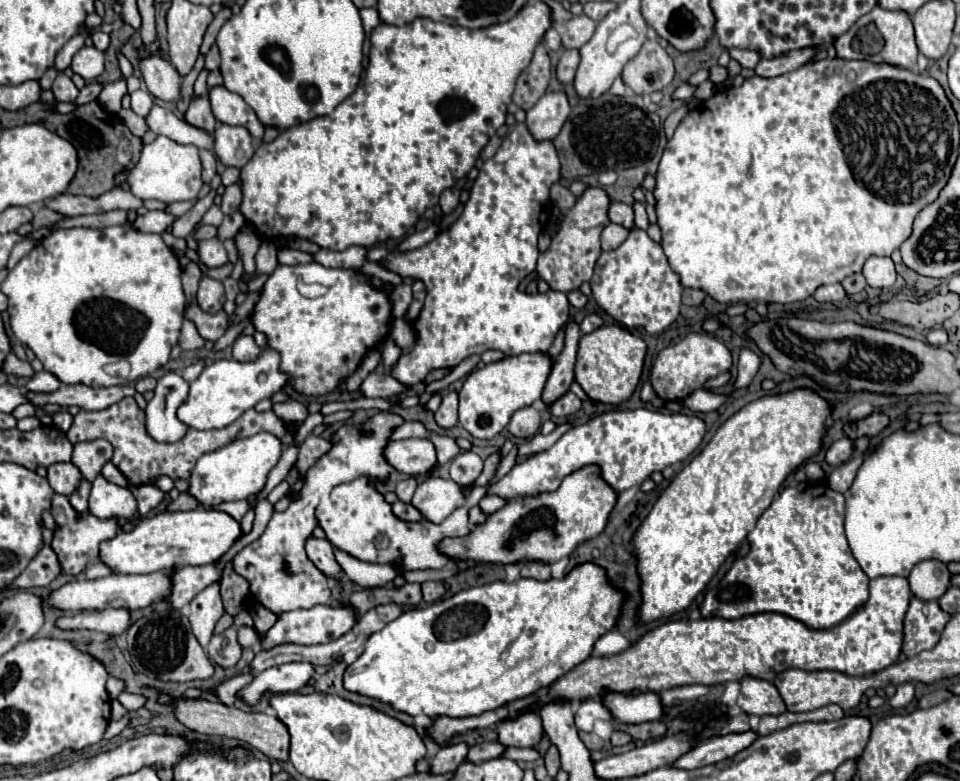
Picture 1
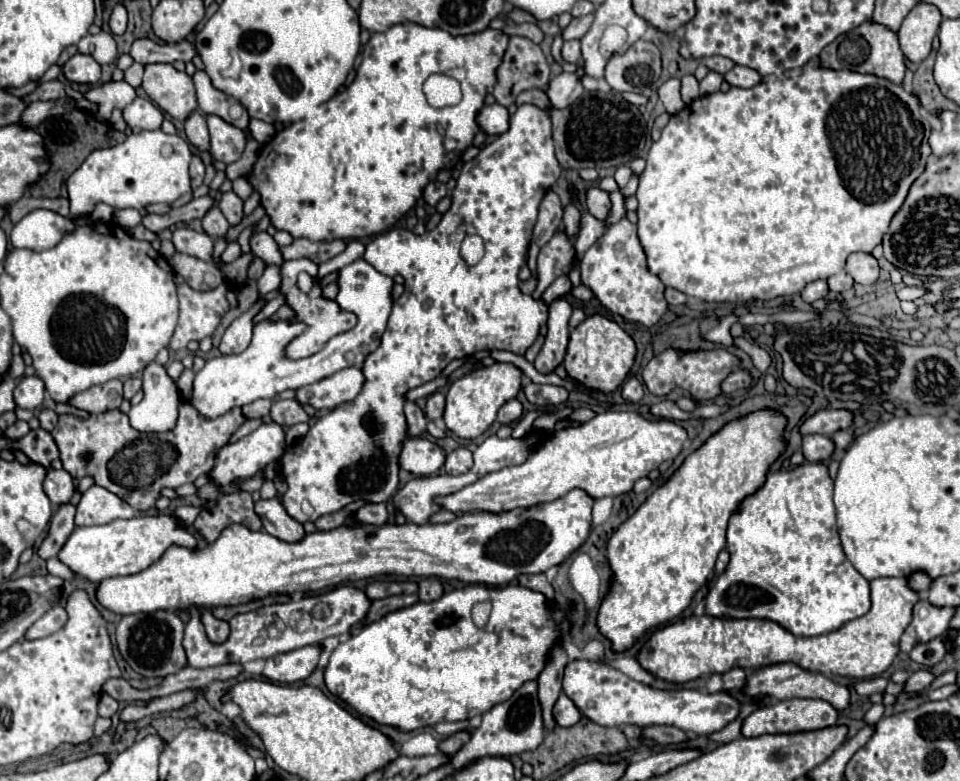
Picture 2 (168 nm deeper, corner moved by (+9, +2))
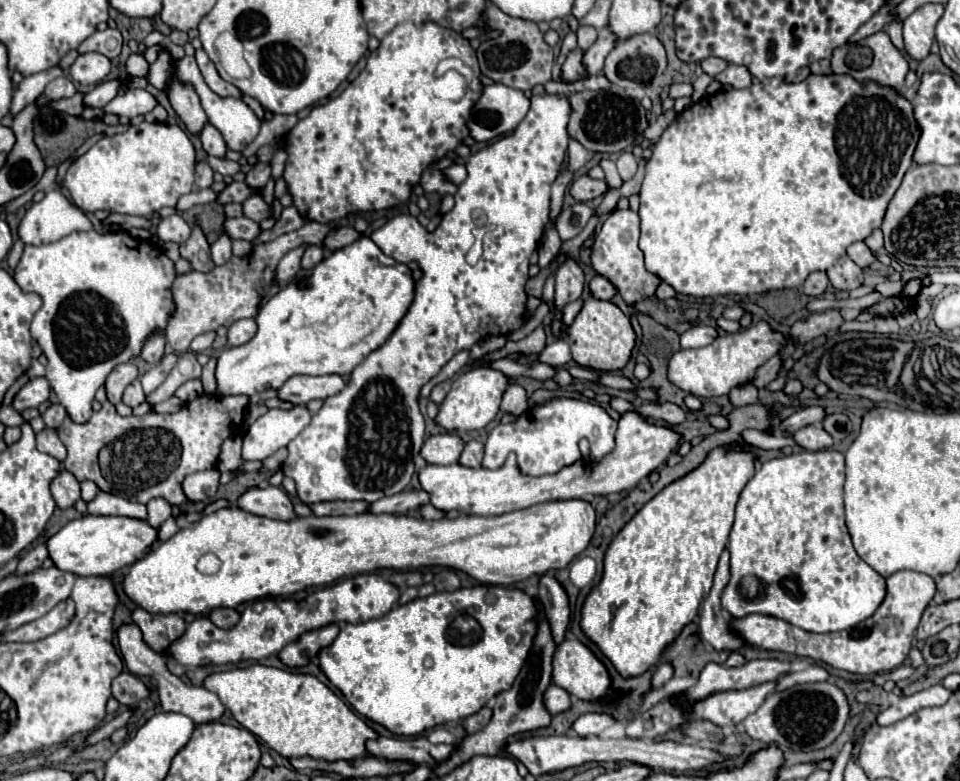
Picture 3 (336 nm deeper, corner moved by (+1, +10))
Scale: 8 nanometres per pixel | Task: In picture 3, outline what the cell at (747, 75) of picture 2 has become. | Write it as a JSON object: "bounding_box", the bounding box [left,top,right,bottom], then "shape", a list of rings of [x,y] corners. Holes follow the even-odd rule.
{"bounding_box":[714,65,752,89],"shape":[[[728,65],[728,67],[726,67],[722,73],[718,73],[714,79],[716,79],[718,83],[722,83],[722,85],[732,85],[734,89],[750,87],[750,81],[752,81],[748,69],[742,67],[742,65]]]}

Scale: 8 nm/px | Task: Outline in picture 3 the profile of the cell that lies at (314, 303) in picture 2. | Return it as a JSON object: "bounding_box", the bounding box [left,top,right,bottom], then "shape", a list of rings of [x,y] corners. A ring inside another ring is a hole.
{"bounding_box":[302,245,324,269],"shape":[[[310,245],[310,247],[304,251],[304,257],[302,257],[302,267],[304,267],[304,269],[310,269],[310,265],[316,265],[322,257],[324,257],[322,247],[318,247],[318,245]]]}

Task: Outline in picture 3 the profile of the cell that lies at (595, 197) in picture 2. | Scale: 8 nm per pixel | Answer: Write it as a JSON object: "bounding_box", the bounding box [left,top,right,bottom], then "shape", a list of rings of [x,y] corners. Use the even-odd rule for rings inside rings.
{"bounding_box":[570,175,608,201],"shape":[[[580,175],[572,185],[570,185],[570,195],[576,201],[590,201],[594,197],[600,197],[608,189],[606,181],[596,181],[590,179],[588,175]]]}

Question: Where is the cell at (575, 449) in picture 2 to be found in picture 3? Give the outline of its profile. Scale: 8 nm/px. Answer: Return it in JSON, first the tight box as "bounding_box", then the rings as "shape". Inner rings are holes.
{"bounding_box":[418,413,680,515],"shape":[[[624,413],[618,421],[616,431],[616,449],[606,455],[600,463],[594,465],[592,471],[584,469],[584,463],[590,461],[588,455],[588,441],[580,441],[580,451],[584,455],[584,461],[574,463],[560,473],[554,475],[542,475],[542,477],[528,477],[520,475],[518,467],[512,459],[506,461],[500,469],[472,469],[464,467],[460,463],[452,465],[424,465],[418,469],[418,479],[422,491],[430,495],[430,503],[440,511],[460,511],[464,515],[504,515],[510,511],[526,509],[538,503],[546,501],[566,501],[566,499],[584,499],[588,495],[610,495],[620,493],[624,489],[632,489],[638,485],[648,473],[652,473],[660,463],[668,459],[672,449],[676,447],[680,435],[674,433],[668,427],[652,425],[646,419],[642,419],[638,413]]]}

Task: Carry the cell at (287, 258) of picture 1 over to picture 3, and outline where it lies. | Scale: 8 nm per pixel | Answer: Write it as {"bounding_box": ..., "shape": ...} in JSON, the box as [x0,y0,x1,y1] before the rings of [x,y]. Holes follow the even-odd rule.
{"bounding_box":[222,217,260,241],"shape":[[[226,217],[222,229],[230,239],[246,239],[246,241],[254,241],[260,233],[258,223],[250,221],[248,217]]]}

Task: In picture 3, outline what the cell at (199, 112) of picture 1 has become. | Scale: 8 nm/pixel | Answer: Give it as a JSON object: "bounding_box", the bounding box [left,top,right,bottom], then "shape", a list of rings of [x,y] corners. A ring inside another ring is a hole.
{"bounding_box":[200,123,228,159],"shape":[[[206,123],[202,133],[200,133],[200,139],[202,139],[202,145],[204,145],[208,155],[214,155],[214,157],[220,157],[220,159],[226,157],[228,147],[226,147],[226,141],[224,141],[224,137],[220,135],[220,131],[216,127]]]}

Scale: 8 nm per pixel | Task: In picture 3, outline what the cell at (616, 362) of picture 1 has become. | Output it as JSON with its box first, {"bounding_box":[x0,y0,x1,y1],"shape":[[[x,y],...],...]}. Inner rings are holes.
{"bounding_box":[568,295,634,371],"shape":[[[592,295],[584,299],[580,313],[576,315],[574,323],[568,327],[568,343],[572,349],[572,357],[580,367],[588,367],[594,371],[614,371],[622,369],[632,353],[634,347],[634,329],[630,319],[610,301],[594,299]]]}

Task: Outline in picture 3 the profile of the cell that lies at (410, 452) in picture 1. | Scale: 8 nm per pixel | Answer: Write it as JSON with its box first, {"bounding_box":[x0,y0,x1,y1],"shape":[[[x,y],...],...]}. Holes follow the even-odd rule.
{"bounding_box":[420,433,464,465],"shape":[[[444,433],[428,437],[420,455],[432,465],[452,465],[458,461],[460,453],[464,451],[464,441],[458,435]]]}

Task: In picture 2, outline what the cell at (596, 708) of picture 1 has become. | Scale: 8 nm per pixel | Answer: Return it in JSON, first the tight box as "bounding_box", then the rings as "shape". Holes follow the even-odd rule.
{"bounding_box":[554,693,582,727],"shape":[[[562,693],[558,697],[556,705],[554,705],[554,719],[560,727],[570,727],[570,725],[576,725],[582,719],[582,713],[574,705],[574,701]]]}

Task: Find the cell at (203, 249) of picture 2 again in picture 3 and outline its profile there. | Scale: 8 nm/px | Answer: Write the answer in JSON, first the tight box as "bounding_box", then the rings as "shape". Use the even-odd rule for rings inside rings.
{"bounding_box":[156,213,190,243],"shape":[[[176,213],[166,217],[166,219],[162,219],[156,231],[158,231],[158,237],[162,241],[182,243],[182,241],[186,241],[186,237],[190,237],[190,225]]]}

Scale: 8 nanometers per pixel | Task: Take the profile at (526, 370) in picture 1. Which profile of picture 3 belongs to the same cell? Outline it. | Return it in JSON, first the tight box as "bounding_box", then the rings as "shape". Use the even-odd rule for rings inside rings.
{"bounding_box":[434,367,508,432],"shape":[[[474,367],[466,369],[456,375],[452,389],[448,391],[446,399],[438,405],[438,415],[434,417],[434,423],[444,427],[447,432],[474,431],[486,427],[500,409],[502,393],[508,387],[508,377],[492,367]]]}

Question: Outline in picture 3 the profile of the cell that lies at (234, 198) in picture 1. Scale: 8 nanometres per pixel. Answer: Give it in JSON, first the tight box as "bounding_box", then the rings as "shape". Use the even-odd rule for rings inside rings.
{"bounding_box":[242,195,272,223],"shape":[[[262,195],[248,197],[242,205],[244,205],[244,215],[246,215],[248,219],[256,221],[256,223],[272,217],[272,209],[270,209],[270,205],[262,199]]]}

